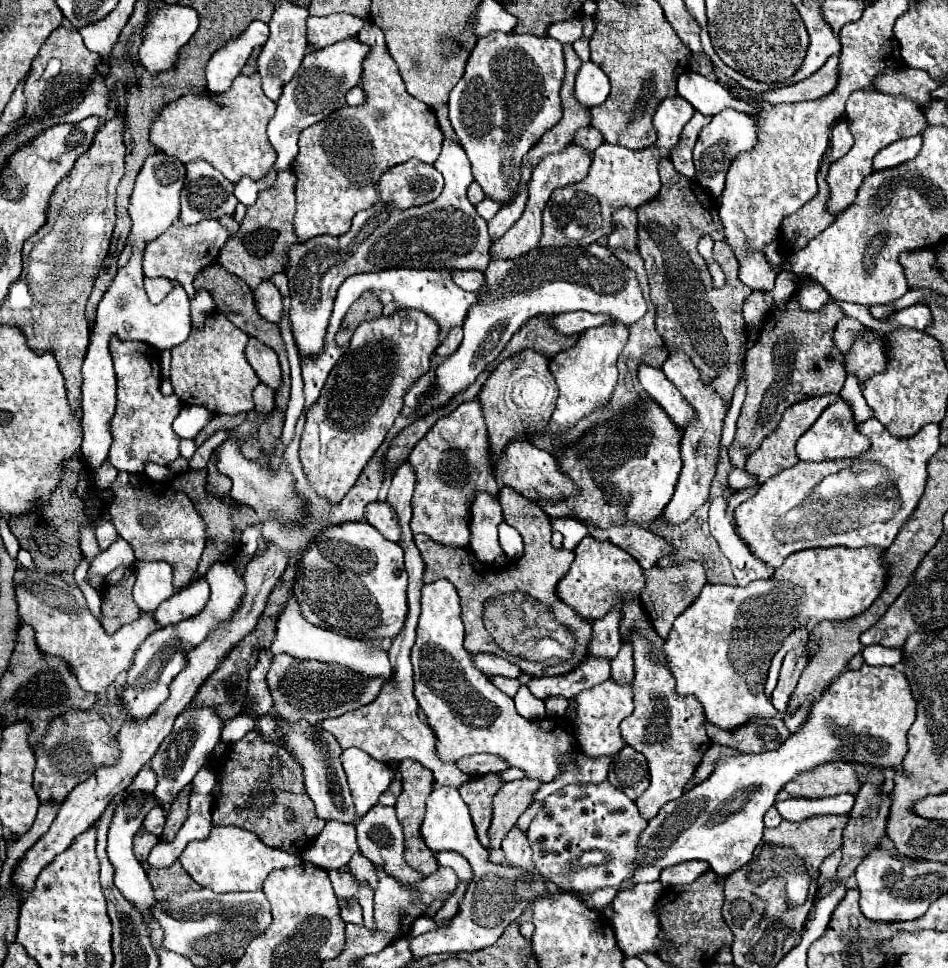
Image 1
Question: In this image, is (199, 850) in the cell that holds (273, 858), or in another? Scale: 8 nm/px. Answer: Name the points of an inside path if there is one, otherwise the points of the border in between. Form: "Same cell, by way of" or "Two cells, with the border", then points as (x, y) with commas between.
Same cell, by way of (236, 857)

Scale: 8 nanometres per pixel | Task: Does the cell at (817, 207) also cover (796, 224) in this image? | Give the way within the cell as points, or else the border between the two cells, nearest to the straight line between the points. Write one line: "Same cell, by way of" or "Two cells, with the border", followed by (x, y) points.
Same cell, by way of (806, 214)

